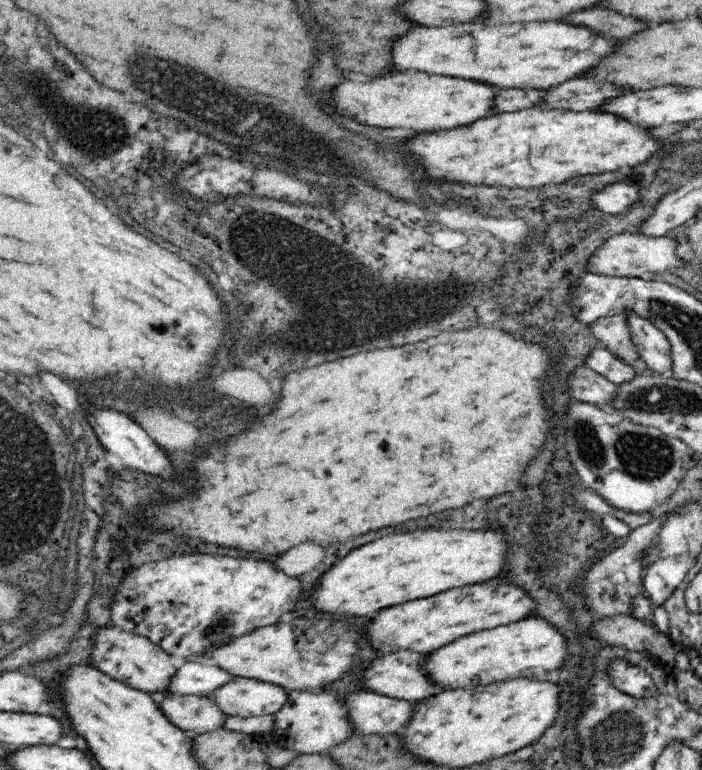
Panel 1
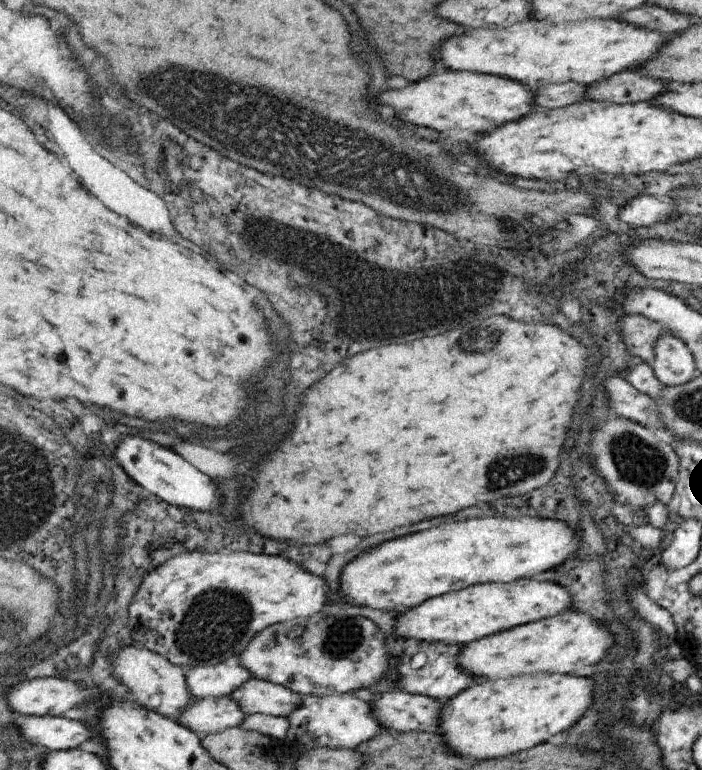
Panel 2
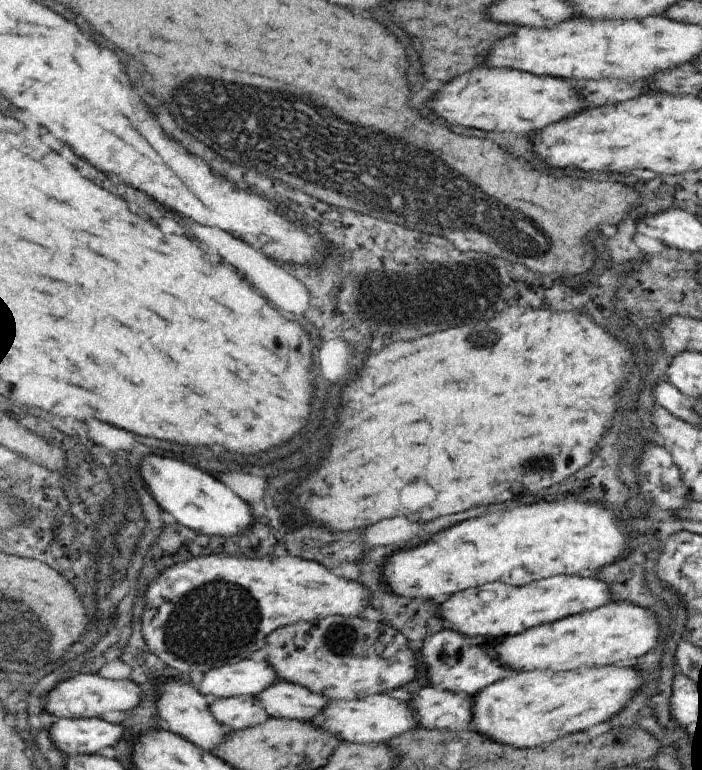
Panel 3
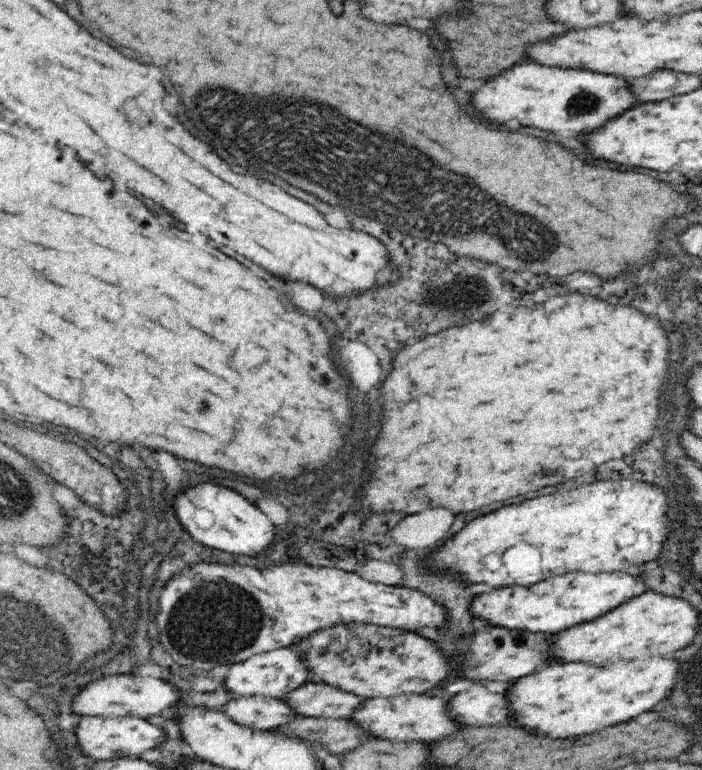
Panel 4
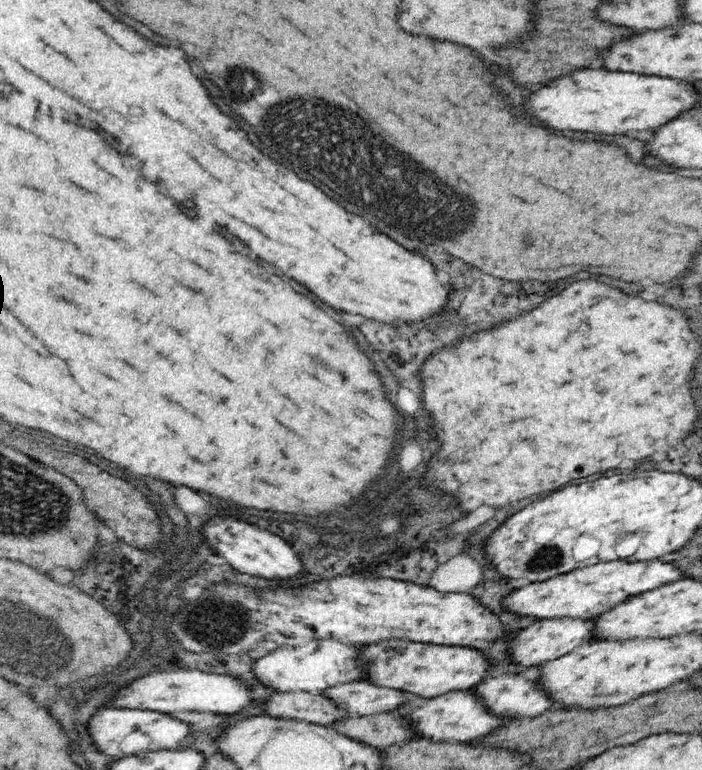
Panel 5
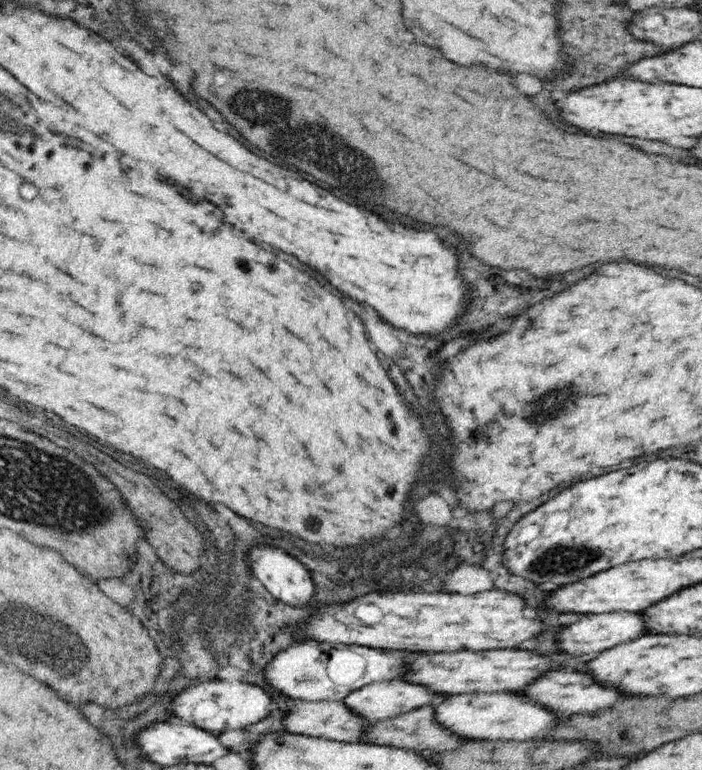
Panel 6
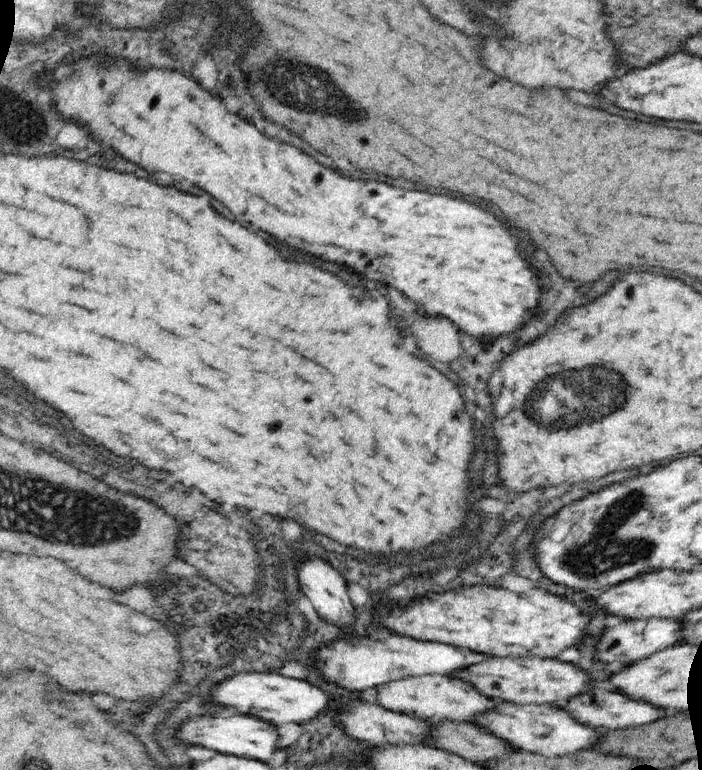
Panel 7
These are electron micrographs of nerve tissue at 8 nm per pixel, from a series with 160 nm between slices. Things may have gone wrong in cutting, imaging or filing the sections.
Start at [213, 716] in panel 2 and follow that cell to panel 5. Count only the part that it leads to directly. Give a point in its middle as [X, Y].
[314, 707]

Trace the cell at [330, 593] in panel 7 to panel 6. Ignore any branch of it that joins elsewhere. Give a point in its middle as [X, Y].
[286, 578]

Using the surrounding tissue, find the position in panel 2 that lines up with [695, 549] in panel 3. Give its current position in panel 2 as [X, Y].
[695, 549]

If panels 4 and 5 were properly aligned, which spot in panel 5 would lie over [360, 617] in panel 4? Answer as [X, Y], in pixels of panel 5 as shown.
[366, 619]

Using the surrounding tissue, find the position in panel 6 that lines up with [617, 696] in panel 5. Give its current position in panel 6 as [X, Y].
[634, 699]

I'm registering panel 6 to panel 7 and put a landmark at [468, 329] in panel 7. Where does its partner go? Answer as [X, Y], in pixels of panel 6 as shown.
[441, 347]

